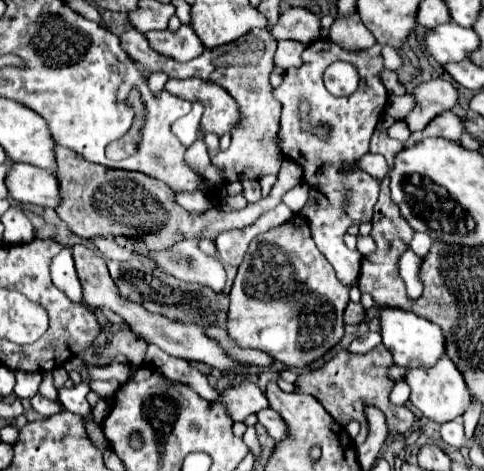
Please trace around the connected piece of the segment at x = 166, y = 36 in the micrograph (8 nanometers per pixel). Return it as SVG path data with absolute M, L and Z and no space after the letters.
M180 26L178 32L170 32L170 30L148 32L146 38L156 52L170 56L178 62L188 62L206 50L190 26Z

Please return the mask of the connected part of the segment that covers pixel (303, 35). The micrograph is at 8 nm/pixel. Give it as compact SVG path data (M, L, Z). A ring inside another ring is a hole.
M288 8L281 13L272 34L277 41L298 40L310 44L320 38L320 20L306 8Z

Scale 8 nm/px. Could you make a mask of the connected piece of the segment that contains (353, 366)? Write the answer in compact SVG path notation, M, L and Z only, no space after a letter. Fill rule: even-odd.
M378 346L378 348L370 350L368 354L352 354L348 350L342 350L322 368L300 374L296 386L298 386L298 392L312 394L326 408L326 412L330 412L334 416L334 420L338 420L338 424L346 426L350 420L358 420L361 428L358 436L353 439L355 446L358 447L365 442L368 435L368 420L366 420L366 412L364 412L368 406L376 406L384 412L388 430L390 430L390 438L404 436L406 432L410 432L414 428L414 422L416 422L414 412L406 406L390 404L390 390L394 386L394 380L388 376L388 370L392 366L394 366L394 360L386 346Z

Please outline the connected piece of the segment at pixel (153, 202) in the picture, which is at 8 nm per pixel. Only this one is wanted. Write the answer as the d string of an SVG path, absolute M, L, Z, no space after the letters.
M64 146L56 148L56 164L58 164L56 174L62 188L62 204L58 206L56 212L76 236L80 238L128 236L128 238L142 240L150 252L170 250L176 242L186 238L214 240L214 236L222 230L244 228L264 212L276 208L282 202L282 196L302 180L302 168L298 168L294 160L284 158L278 180L268 196L260 198L256 203L246 204L246 208L242 210L224 212L220 208L210 208L204 214L190 216L188 210L184 210L176 202L174 192L164 182L146 176L142 172L114 170L100 164L92 164L84 160L80 154L76 154L74 150Z

